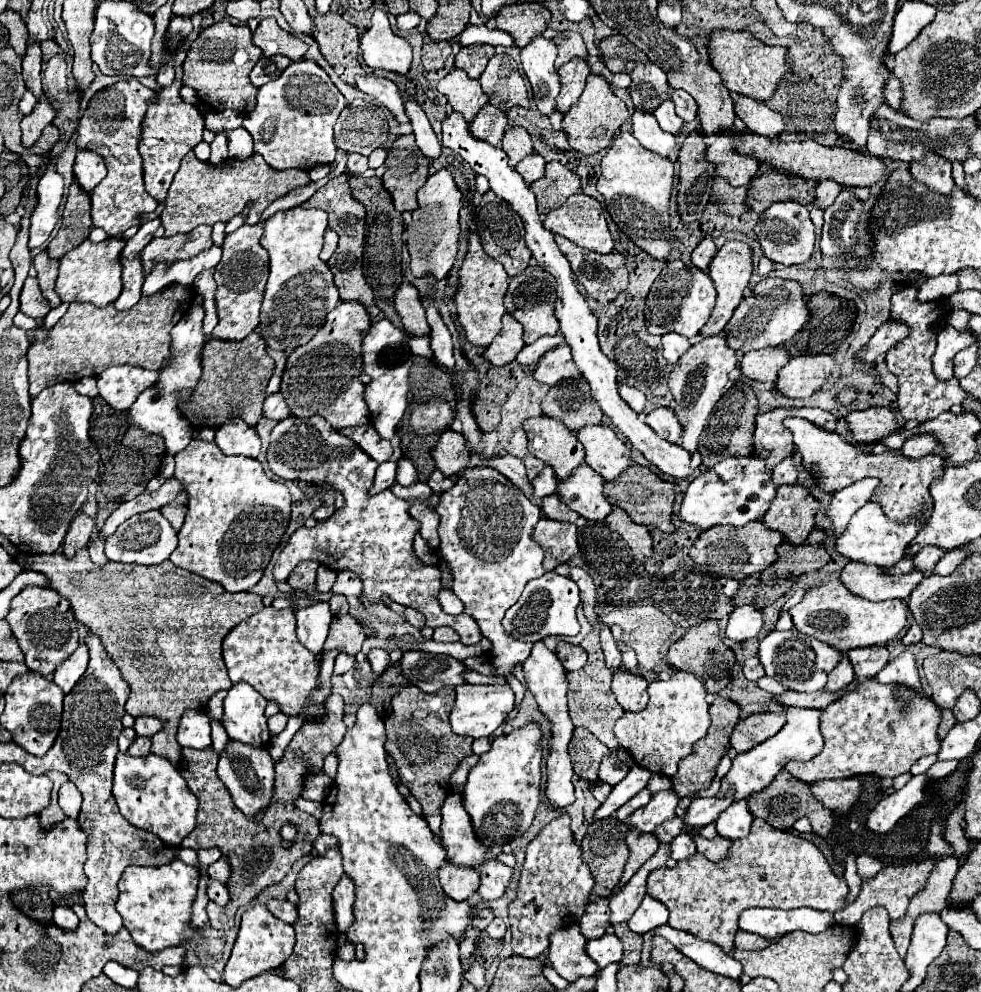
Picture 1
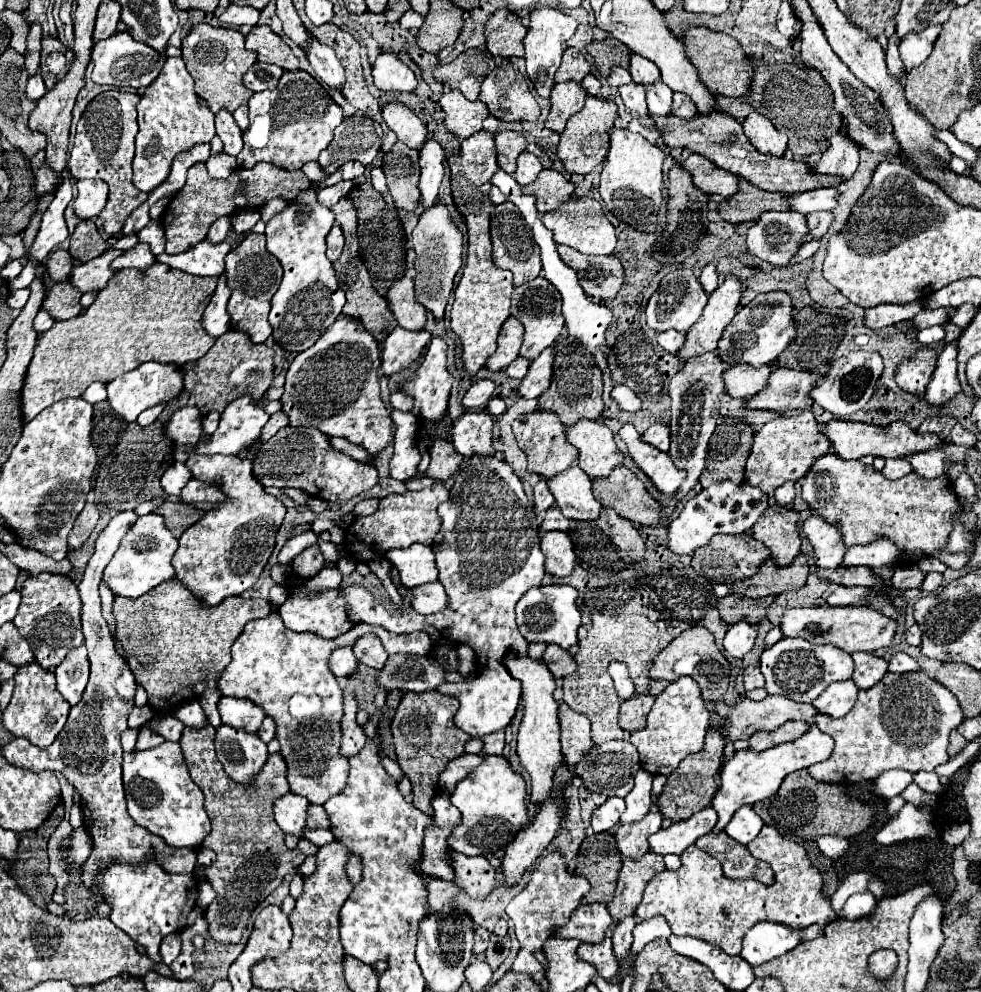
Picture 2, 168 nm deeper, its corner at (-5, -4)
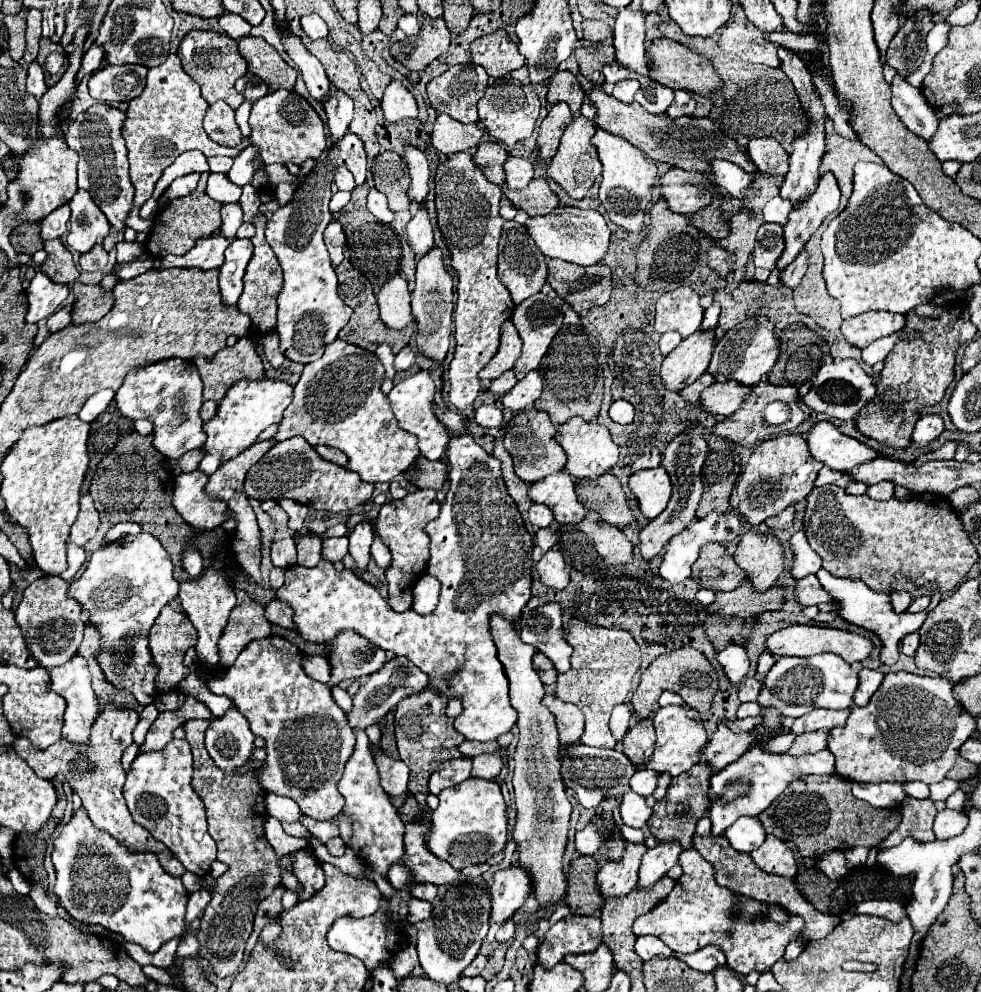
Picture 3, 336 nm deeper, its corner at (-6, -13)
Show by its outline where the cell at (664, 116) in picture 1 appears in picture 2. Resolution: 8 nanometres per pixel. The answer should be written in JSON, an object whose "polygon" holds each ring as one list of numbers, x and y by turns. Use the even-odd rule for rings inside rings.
{"polygon":[[657,82,647,86,647,104,653,116,671,114,671,98,673,98,673,90,667,84]]}

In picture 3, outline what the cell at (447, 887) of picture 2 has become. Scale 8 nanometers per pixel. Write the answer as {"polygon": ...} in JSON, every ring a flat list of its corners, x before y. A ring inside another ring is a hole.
{"polygon":[[410,899,408,901,408,921,410,923,418,923,428,919,432,913,432,905,428,901,420,901,420,899]]}

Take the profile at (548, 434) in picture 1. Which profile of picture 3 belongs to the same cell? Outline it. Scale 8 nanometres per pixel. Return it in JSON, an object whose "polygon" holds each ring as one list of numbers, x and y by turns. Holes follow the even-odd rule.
{"polygon":[[526,409,516,413,508,425,508,431,504,433,504,449,514,459,516,475,526,483,534,483,552,473,558,473,566,465,566,453,554,439,554,425,546,411]]}

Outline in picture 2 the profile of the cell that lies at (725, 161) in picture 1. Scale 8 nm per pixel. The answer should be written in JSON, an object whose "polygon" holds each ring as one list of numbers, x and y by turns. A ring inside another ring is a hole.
{"polygon":[[691,152,681,162,691,172,693,184,707,194,731,196,731,194,735,194,735,190,739,190,737,174,731,174,731,172,715,166,709,158,703,158,701,154]]}

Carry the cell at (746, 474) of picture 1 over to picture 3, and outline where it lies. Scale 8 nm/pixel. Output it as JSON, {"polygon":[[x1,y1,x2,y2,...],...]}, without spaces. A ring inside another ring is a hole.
{"polygon":[[726,511,726,513,708,513,704,519,696,519,692,523,690,529,684,529,680,535,676,535,668,547,666,547,666,553,662,557,662,563,660,563,660,577,672,585,676,583,682,583,684,579,690,577,690,567,692,563,698,559,698,553,700,553,700,547,702,545,708,545,712,541,718,541,718,543,726,543,726,541,734,541,740,537,740,529,744,525,744,517,736,511]]}

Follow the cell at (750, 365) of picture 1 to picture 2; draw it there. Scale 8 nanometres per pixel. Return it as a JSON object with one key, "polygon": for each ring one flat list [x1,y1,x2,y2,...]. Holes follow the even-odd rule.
{"polygon":[[735,364,725,374,725,392,729,392,733,398,753,398,763,386,767,386,767,378,771,376,771,366,747,366,747,364]]}

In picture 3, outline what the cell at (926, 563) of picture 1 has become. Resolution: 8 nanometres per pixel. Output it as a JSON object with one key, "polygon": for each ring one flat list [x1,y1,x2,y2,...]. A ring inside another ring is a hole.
{"polygon":[[896,591,896,593,890,593,890,599,892,599,892,609,894,609,896,613,906,611,906,609,908,609,908,605,912,603,910,593,906,593,906,591]]}

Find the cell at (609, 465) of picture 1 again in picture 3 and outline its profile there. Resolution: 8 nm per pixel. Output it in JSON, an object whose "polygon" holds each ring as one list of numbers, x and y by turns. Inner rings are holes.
{"polygon":[[578,415,556,427,556,441,566,451,568,461,566,461,564,469,572,477,596,479,598,475,610,471,616,465,616,461,618,461,618,447,612,443,608,429,604,425,600,425,600,423,596,423,596,421,584,421]]}

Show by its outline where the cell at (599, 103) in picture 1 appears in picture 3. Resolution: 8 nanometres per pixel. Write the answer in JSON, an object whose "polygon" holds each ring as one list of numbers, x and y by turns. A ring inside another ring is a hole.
{"polygon":[[576,117,564,131,560,147,556,151,556,155,552,157,550,165,548,165,548,177,552,177,572,199,582,199,588,189,594,185,594,181,598,179,598,175,602,173,602,165,598,161,598,153,596,147,592,145,592,135,596,131,594,121,588,121,586,117]]}

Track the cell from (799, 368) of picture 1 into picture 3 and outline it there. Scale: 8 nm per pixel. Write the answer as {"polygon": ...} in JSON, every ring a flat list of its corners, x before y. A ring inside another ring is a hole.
{"polygon":[[760,381,744,397,744,403,736,413,720,419,712,427,712,435,722,437,730,443,738,443,742,447,750,447,750,445,756,445,758,441,770,439,770,435,780,435,782,431,794,431,800,423,804,423,804,419,806,419,806,415,798,405,798,389,796,387,790,387,790,385,776,387,776,385]]}

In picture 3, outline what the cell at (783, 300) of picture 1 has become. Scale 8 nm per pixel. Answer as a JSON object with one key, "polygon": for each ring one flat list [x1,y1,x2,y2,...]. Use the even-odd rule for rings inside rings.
{"polygon":[[762,315,750,317,724,333,724,337,718,341,712,361,708,365,708,373,712,373,712,377,716,381,732,379,732,381,738,381,740,385,752,387,762,379,762,375,766,375,774,367,774,363,778,359,778,345,780,343,776,339,774,323]]}

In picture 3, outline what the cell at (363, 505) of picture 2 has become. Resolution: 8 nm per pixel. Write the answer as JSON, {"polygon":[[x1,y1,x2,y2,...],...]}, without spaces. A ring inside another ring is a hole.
{"polygon":[[358,523,352,533,348,535,350,539,350,555,356,559,358,569,364,571,368,565,368,557,370,557,370,545,372,545,372,525,368,523]]}

